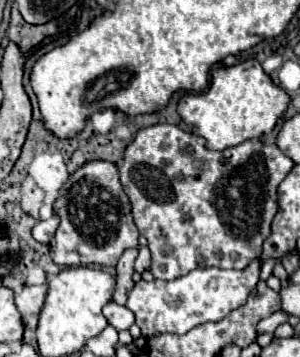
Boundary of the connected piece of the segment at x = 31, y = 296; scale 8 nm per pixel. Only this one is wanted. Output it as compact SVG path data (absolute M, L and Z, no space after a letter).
M46 285L40 287L24 287L20 293L16 293L16 307L22 315L22 323L24 323L24 331L34 331L36 323L38 323L38 313L42 309L44 303L44 295L46 295Z

